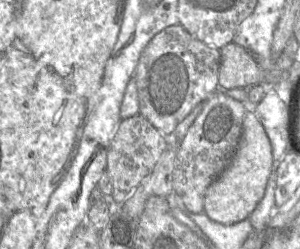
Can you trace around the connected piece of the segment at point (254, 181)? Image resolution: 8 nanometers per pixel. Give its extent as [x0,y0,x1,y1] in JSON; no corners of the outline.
[203,111,275,224]

